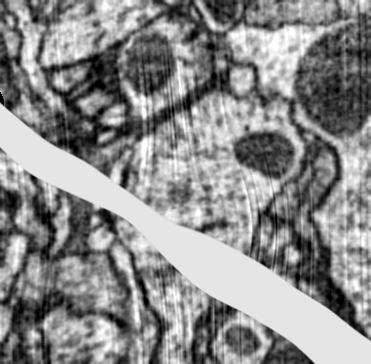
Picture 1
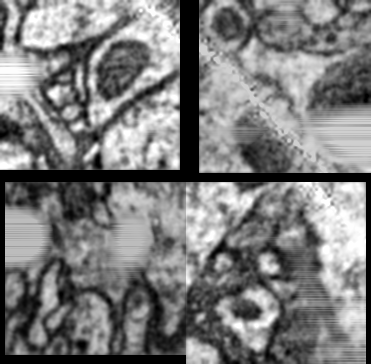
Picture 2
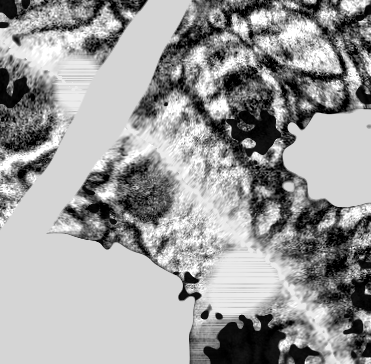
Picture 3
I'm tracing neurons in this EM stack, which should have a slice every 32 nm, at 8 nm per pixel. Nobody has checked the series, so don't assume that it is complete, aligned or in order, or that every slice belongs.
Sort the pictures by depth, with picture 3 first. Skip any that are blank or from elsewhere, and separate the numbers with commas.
3, 2, 1

